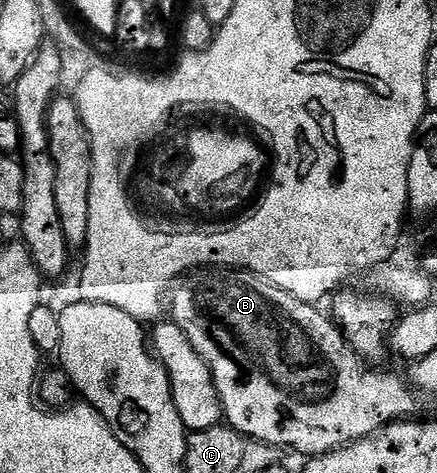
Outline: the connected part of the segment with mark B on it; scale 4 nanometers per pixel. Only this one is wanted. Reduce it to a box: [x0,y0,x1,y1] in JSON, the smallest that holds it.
[168,267,419,457]

